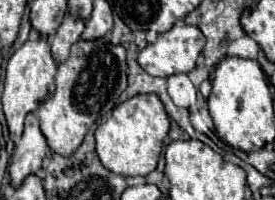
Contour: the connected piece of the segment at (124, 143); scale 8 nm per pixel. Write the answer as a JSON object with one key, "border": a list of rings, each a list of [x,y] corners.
{"border":[[[138,94],[114,108],[112,116],[102,122],[96,136],[96,154],[104,168],[120,176],[146,176],[150,174],[160,158],[164,138],[168,136],[170,118],[156,94]]]}

